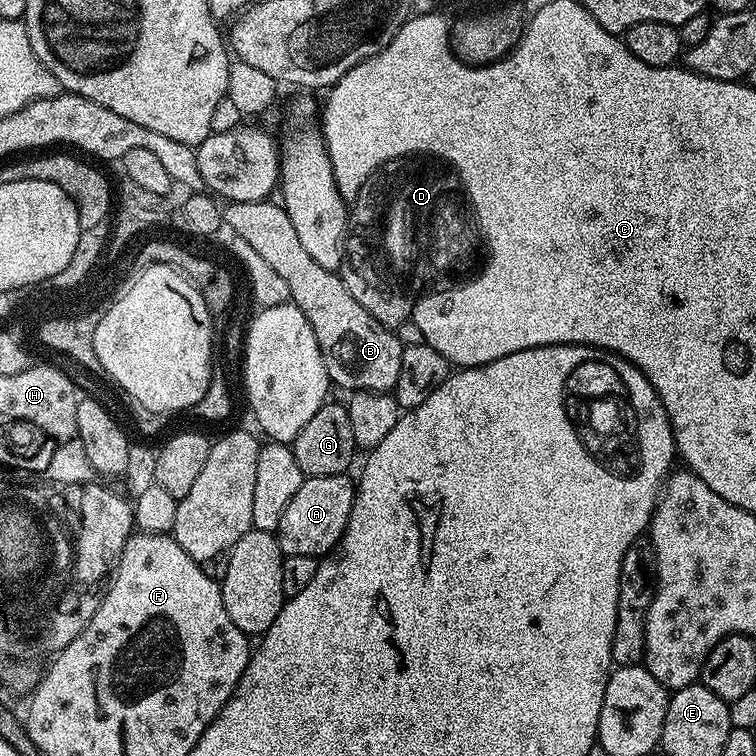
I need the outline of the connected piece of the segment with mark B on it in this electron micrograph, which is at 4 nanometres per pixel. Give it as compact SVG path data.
M275 199L254 202L228 202L223 205L224 224L235 239L246 242L250 250L262 257L262 262L285 280L291 303L306 314L318 338L318 350L324 359L329 381L353 392L392 392L398 382L398 370L402 366L404 345L393 329L382 326L366 306L355 300L346 290L336 272L326 270L306 254L298 234L294 234L294 222Z

